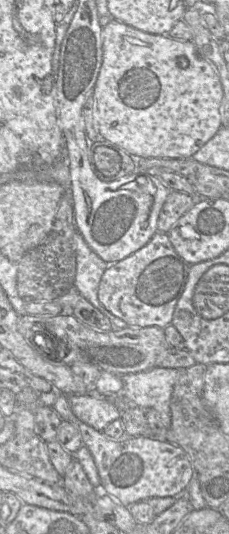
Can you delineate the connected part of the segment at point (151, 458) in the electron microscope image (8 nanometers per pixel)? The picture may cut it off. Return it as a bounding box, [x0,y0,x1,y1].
[54,393,197,505]

